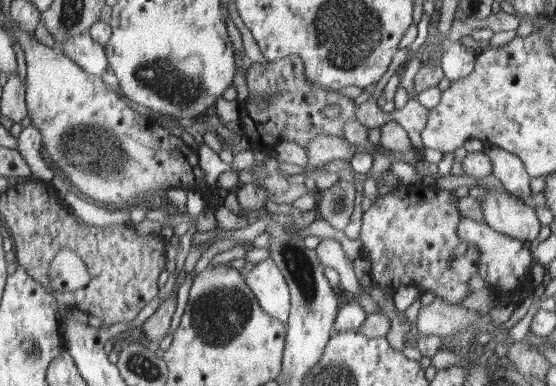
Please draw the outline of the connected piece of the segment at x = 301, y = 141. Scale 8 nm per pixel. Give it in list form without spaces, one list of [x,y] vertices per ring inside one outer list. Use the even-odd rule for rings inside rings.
[[[287,56],[278,60],[269,61],[266,65],[254,63],[248,70],[248,92],[252,96],[268,96],[268,101],[243,102],[239,121],[243,133],[248,135],[247,140],[251,150],[273,155],[274,148],[282,141],[294,141],[298,145],[306,146],[319,133],[333,133],[338,137],[345,137],[344,122],[356,120],[356,103],[350,97],[343,97],[330,88],[320,87],[319,84],[306,79],[302,69],[302,59],[297,56]],[[330,105],[340,107],[338,118],[328,118],[326,109]]]

